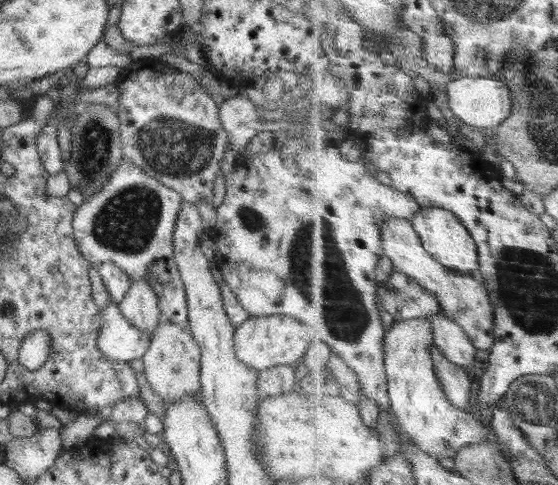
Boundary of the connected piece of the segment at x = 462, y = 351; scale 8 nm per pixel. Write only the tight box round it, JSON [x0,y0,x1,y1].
[432,312,477,368]

